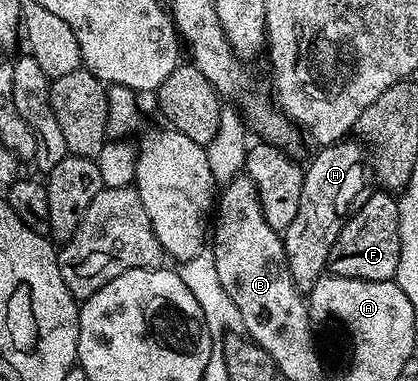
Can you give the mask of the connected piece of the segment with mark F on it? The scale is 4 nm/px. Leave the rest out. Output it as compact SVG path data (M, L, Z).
M376 191L352 211L341 234L337 234L337 242L333 242L333 250L327 259L330 275L358 280L390 280L394 277L399 261L399 202L390 191Z

